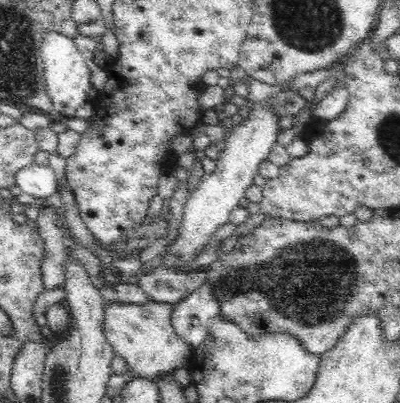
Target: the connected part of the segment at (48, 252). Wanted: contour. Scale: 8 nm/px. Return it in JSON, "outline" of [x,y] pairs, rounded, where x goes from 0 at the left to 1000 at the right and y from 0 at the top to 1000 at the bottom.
{"outline":[[[105,516],[90,543],[93,581],[108,600],[103,640],[103,695],[113,722],[135,722],[155,710],[155,638],[163,635],[158,583],[138,553],[140,524],[130,516]]]}

